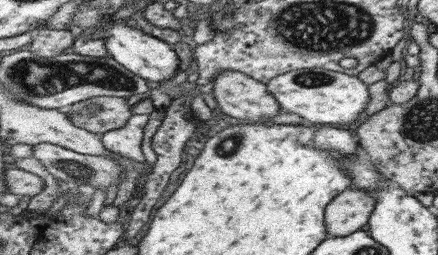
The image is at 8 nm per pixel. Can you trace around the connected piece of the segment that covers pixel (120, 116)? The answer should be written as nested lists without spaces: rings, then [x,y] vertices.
[[[94,97],[59,109],[76,128],[89,133],[105,133],[122,128],[132,116],[131,107],[118,97]]]

